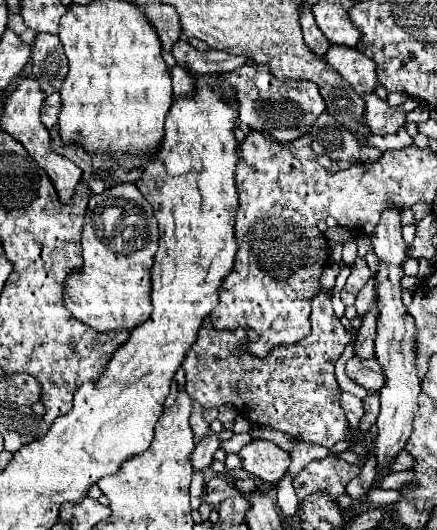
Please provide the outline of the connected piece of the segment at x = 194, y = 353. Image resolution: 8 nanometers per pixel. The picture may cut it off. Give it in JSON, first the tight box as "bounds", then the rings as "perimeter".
{"bounds":[182,295,352,447],"perimeter":[[[326,295],[314,299],[310,321],[312,333],[306,339],[290,347],[276,347],[266,359],[250,359],[250,355],[234,353],[234,347],[244,339],[242,331],[222,333],[212,327],[202,327],[182,363],[186,371],[186,393],[200,401],[202,407],[232,405],[238,415],[252,423],[278,429],[296,441],[334,447],[350,435],[346,415],[340,407],[334,363],[352,341],[352,333],[334,317],[332,301]]]}

